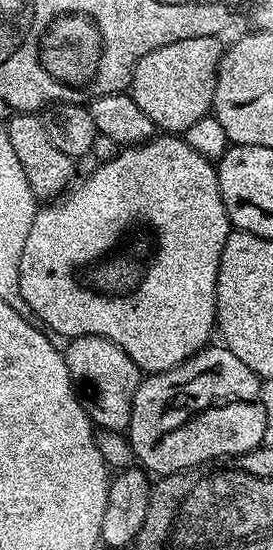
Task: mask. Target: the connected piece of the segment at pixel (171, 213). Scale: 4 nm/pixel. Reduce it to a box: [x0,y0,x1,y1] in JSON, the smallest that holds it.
[20,134,232,374]

